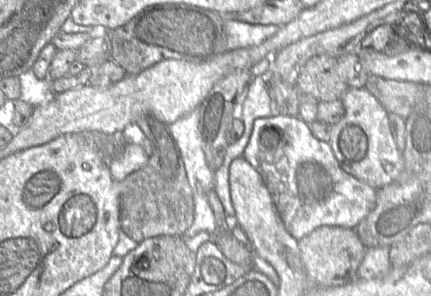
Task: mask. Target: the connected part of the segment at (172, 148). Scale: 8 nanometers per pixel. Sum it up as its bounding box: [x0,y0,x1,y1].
[119,112,194,242]

